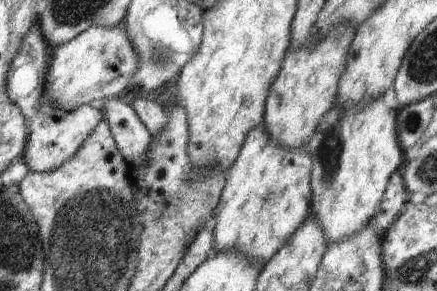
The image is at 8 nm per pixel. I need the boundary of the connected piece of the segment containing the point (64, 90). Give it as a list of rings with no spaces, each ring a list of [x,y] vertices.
[[[123,23],[114,28],[92,26],[55,49],[46,73],[45,96],[50,97],[51,107],[66,112],[85,104],[96,104],[105,98],[120,97],[126,92],[128,81],[137,68],[137,53]]]

